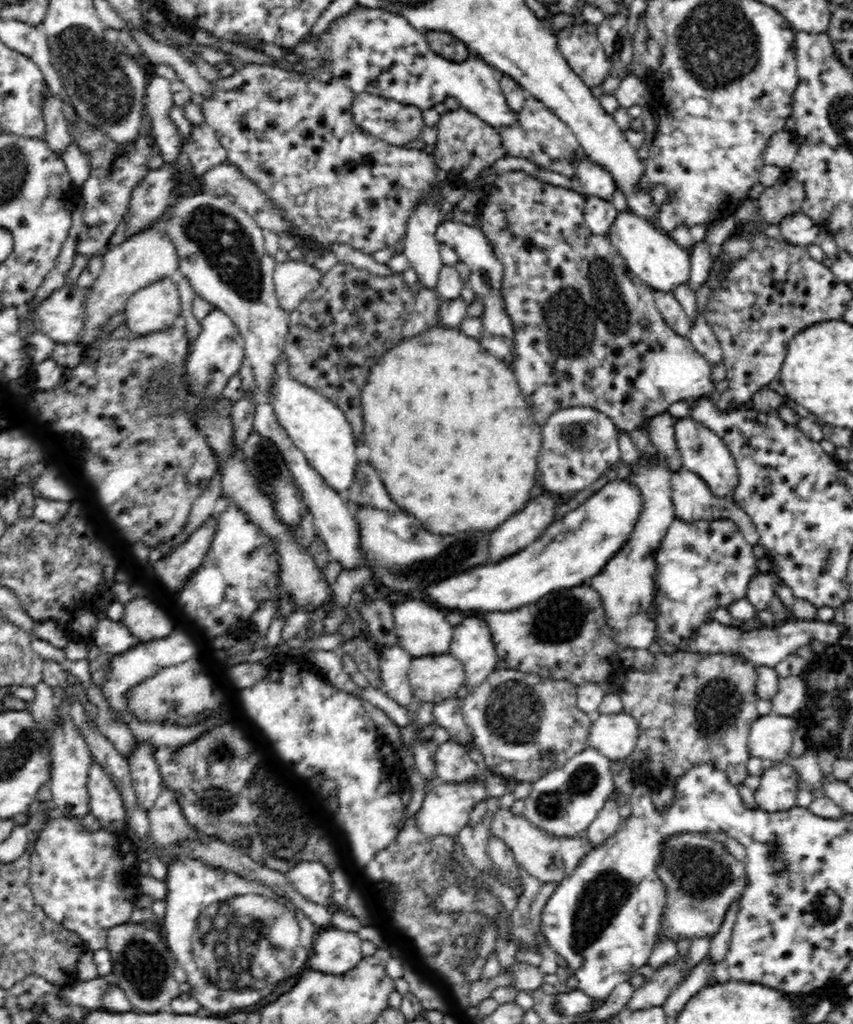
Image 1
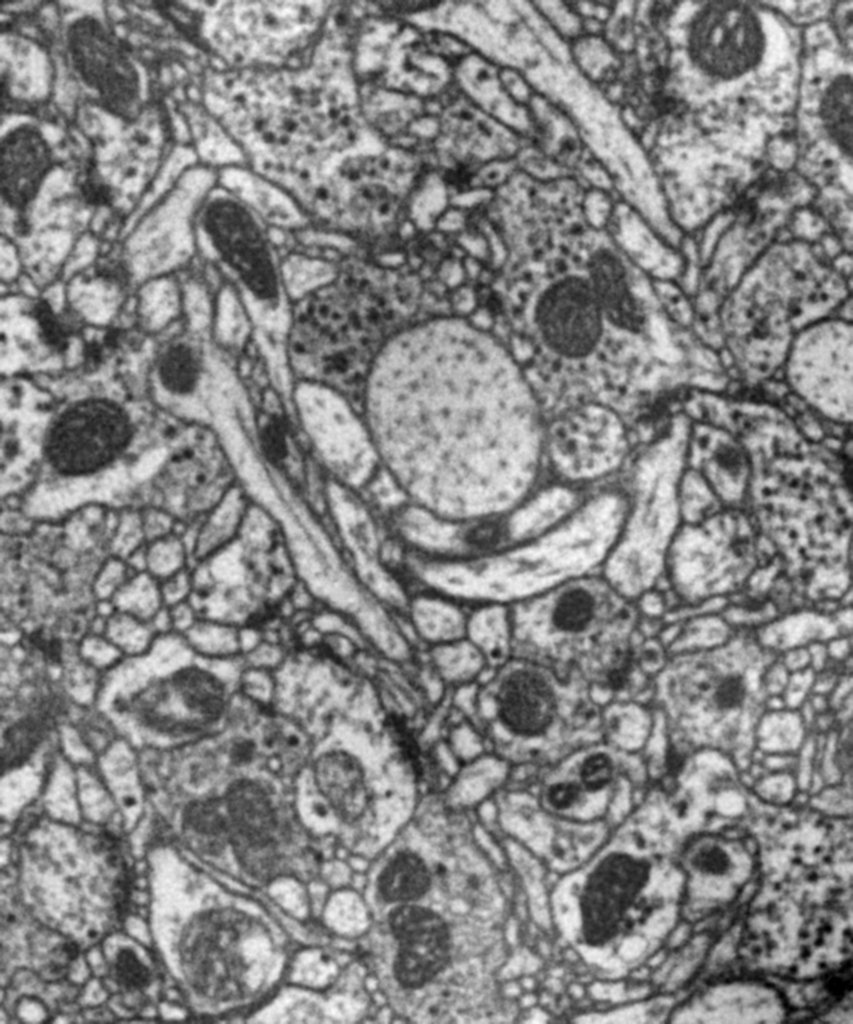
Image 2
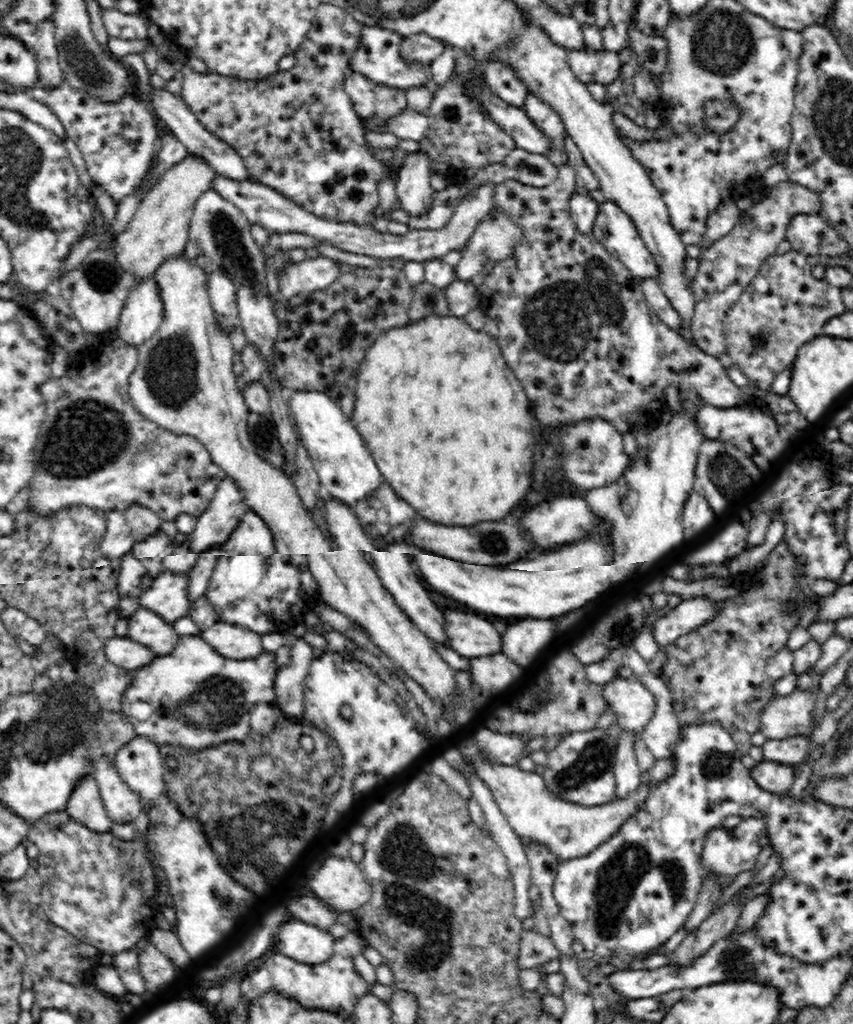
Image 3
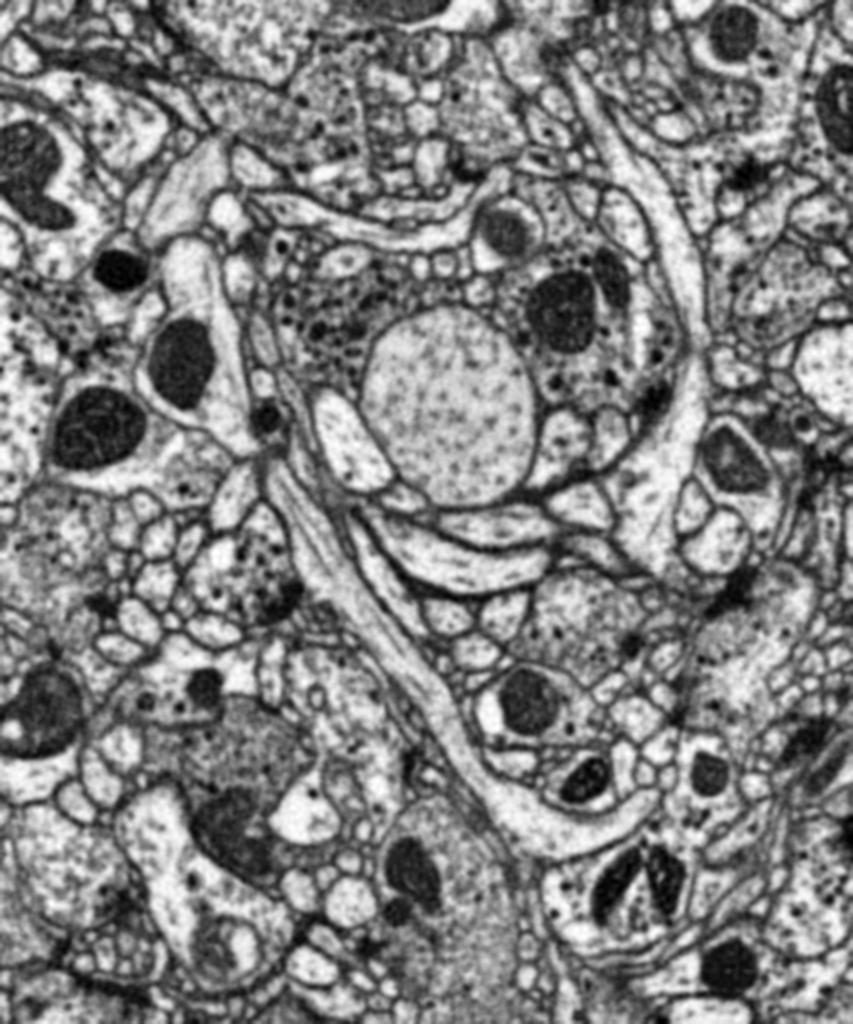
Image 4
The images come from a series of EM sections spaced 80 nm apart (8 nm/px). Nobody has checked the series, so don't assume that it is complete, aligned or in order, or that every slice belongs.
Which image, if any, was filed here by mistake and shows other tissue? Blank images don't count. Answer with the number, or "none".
none

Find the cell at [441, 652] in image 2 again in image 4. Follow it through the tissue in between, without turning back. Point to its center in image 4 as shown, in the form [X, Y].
[473, 652]

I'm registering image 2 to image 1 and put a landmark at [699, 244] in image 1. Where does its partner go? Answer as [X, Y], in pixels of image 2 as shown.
[702, 242]

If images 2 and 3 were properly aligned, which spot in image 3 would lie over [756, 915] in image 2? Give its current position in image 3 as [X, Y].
[764, 907]

